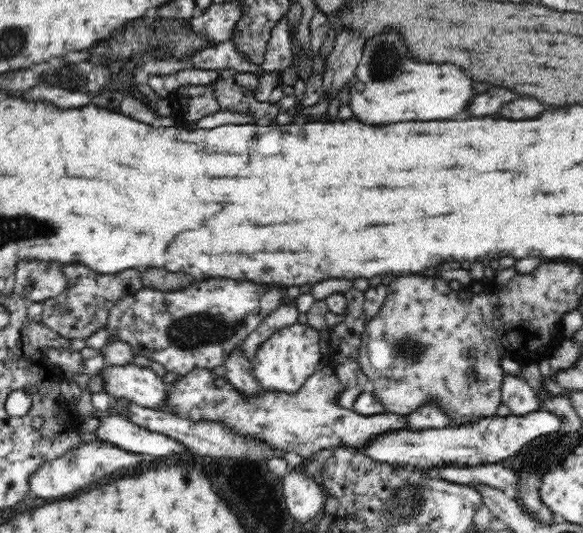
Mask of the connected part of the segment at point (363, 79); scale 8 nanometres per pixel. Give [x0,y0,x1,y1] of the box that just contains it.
[349,28,475,124]

